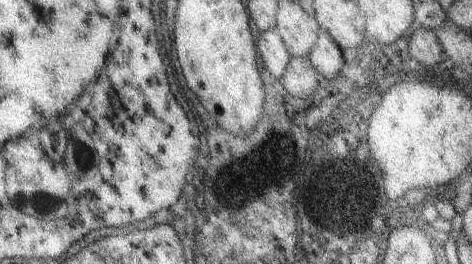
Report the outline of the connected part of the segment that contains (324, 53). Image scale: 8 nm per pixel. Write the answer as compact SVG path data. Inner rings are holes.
M322 28L318 29L316 42L314 42L314 46L310 48L310 52L305 57L319 74L320 79L334 78L343 65L340 49Z

